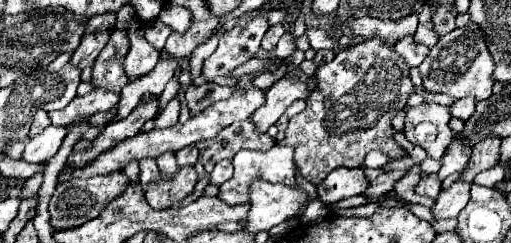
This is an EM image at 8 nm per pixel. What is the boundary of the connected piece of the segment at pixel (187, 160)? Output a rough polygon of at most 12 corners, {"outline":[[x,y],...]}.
{"outline":[[197,146],[177,150],[179,166],[193,166],[199,158]]}

